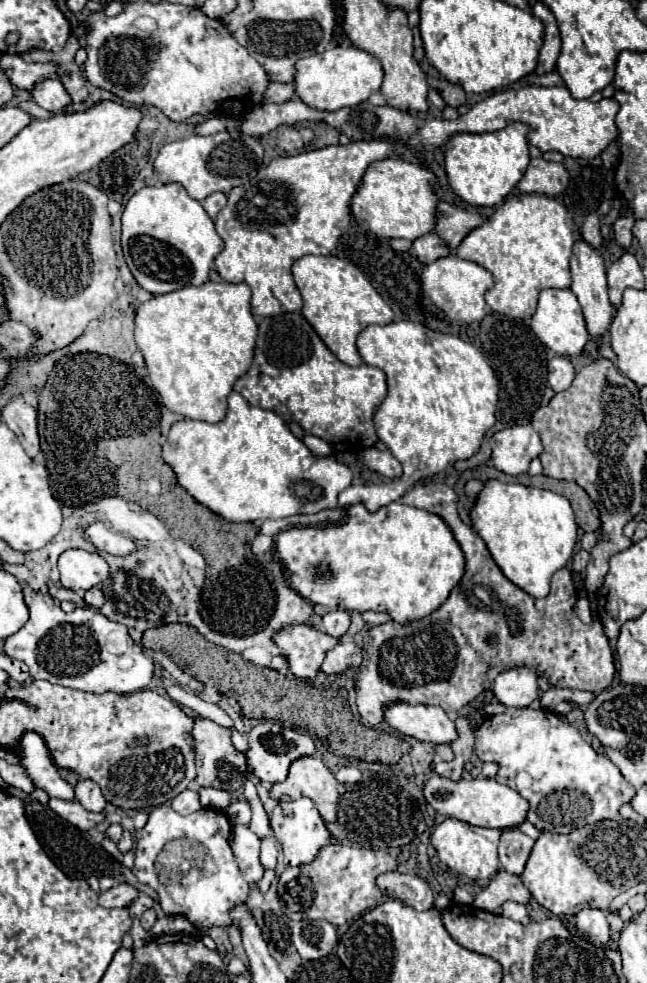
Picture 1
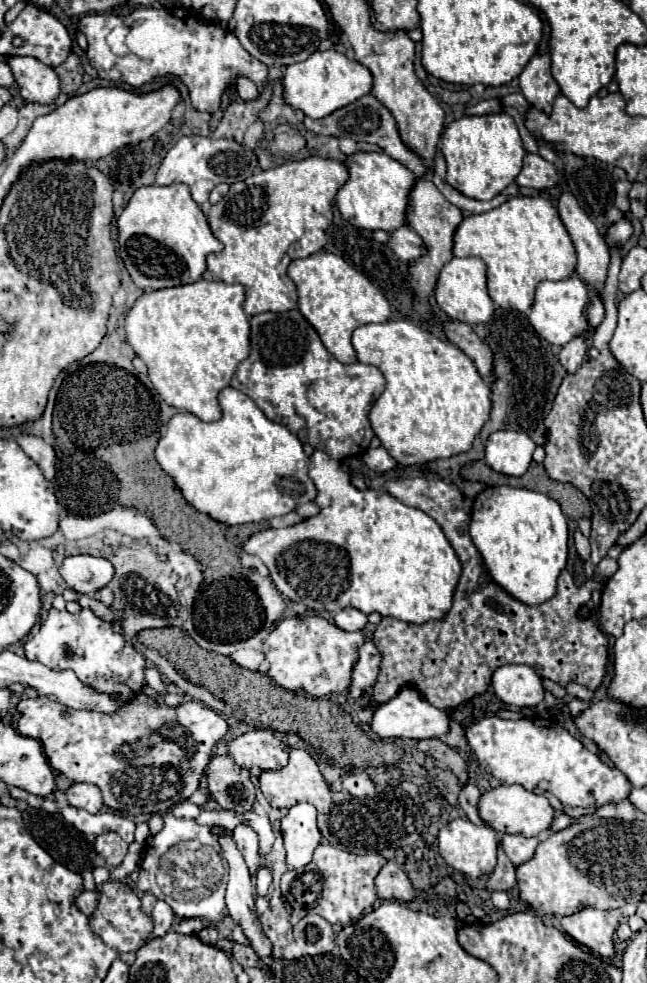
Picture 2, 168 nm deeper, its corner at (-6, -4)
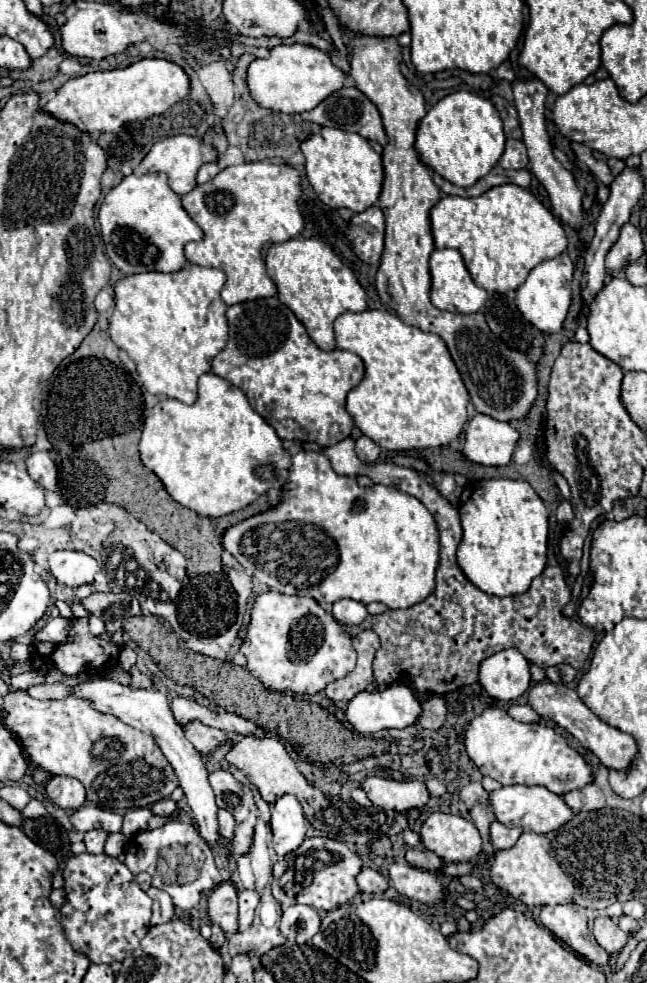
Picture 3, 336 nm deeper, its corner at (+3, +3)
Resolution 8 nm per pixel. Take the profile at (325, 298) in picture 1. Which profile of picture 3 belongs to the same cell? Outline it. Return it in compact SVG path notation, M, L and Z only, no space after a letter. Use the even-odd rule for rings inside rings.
M292 238L272 244L266 254L268 276L278 286L278 300L288 304L296 318L306 326L314 344L326 352L336 348L334 320L344 312L368 310L368 296L354 272L334 254L334 250L316 238Z

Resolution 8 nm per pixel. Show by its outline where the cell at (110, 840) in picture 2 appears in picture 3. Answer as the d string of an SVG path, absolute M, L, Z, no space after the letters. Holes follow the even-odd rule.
M90 830L84 834L84 844L86 844L86 850L90 854L100 854L104 852L104 844L108 840L108 834L104 830Z

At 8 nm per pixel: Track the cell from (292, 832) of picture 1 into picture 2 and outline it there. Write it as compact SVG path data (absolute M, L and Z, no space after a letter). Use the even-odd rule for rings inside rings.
M309 803L293 805L281 819L281 833L287 851L287 867L303 869L321 841L315 807Z

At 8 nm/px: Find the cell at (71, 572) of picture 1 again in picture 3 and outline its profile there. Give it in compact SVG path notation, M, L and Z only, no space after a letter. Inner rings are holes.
M58 550L58 552L50 554L50 572L52 572L52 576L60 584L66 584L70 588L90 584L98 570L100 570L98 562L84 552Z

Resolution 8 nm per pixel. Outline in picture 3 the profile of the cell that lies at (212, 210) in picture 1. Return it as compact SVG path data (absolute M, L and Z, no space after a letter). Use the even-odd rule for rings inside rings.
M204 164L204 166L198 170L198 184L206 184L206 182L212 180L218 172L220 172L220 166L218 166L218 164Z

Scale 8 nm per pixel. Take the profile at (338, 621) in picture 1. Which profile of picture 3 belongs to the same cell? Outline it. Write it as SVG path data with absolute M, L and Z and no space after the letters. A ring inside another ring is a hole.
M338 600L338 602L334 602L332 616L342 626L358 626L368 616L368 612L366 612L366 606L356 600Z

